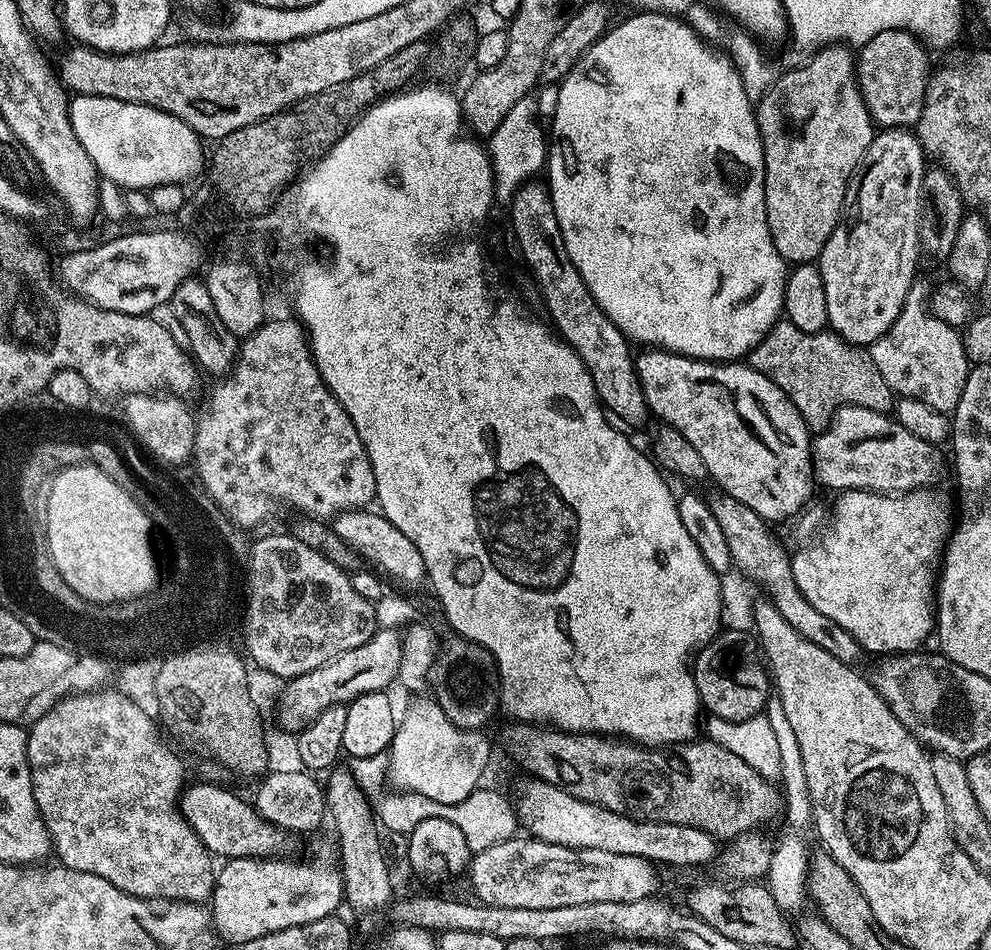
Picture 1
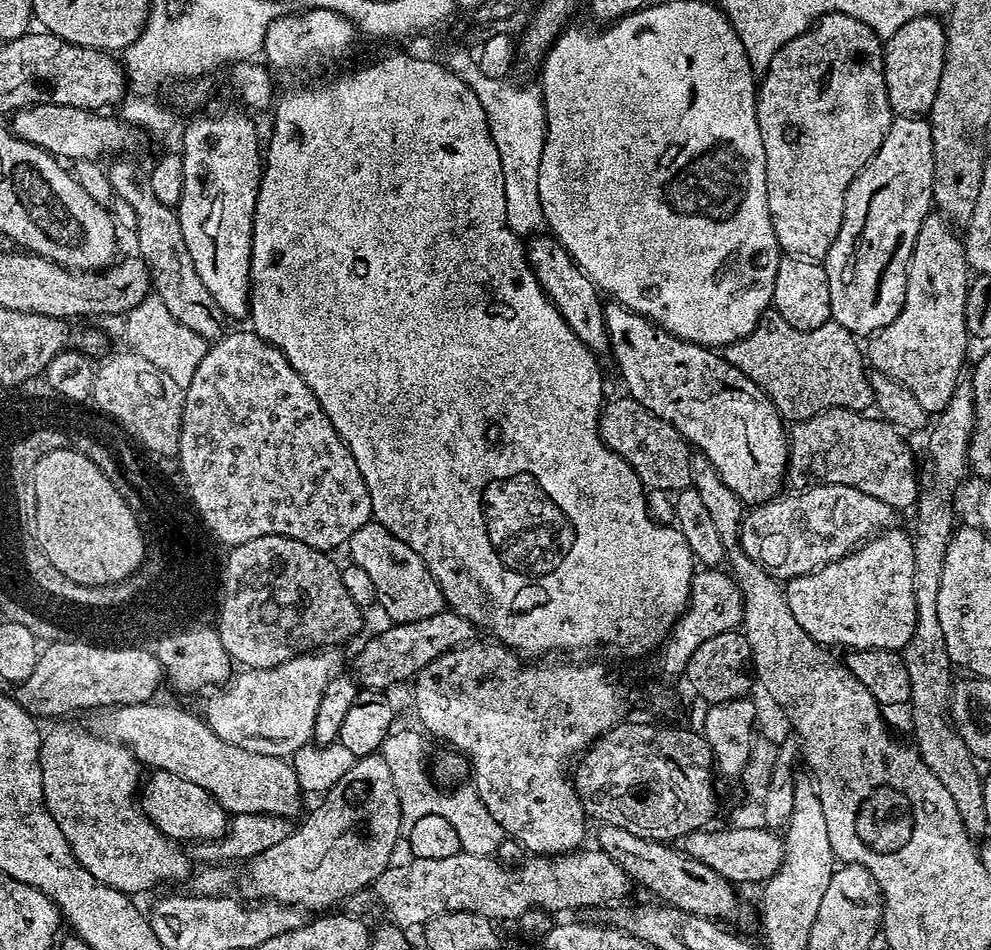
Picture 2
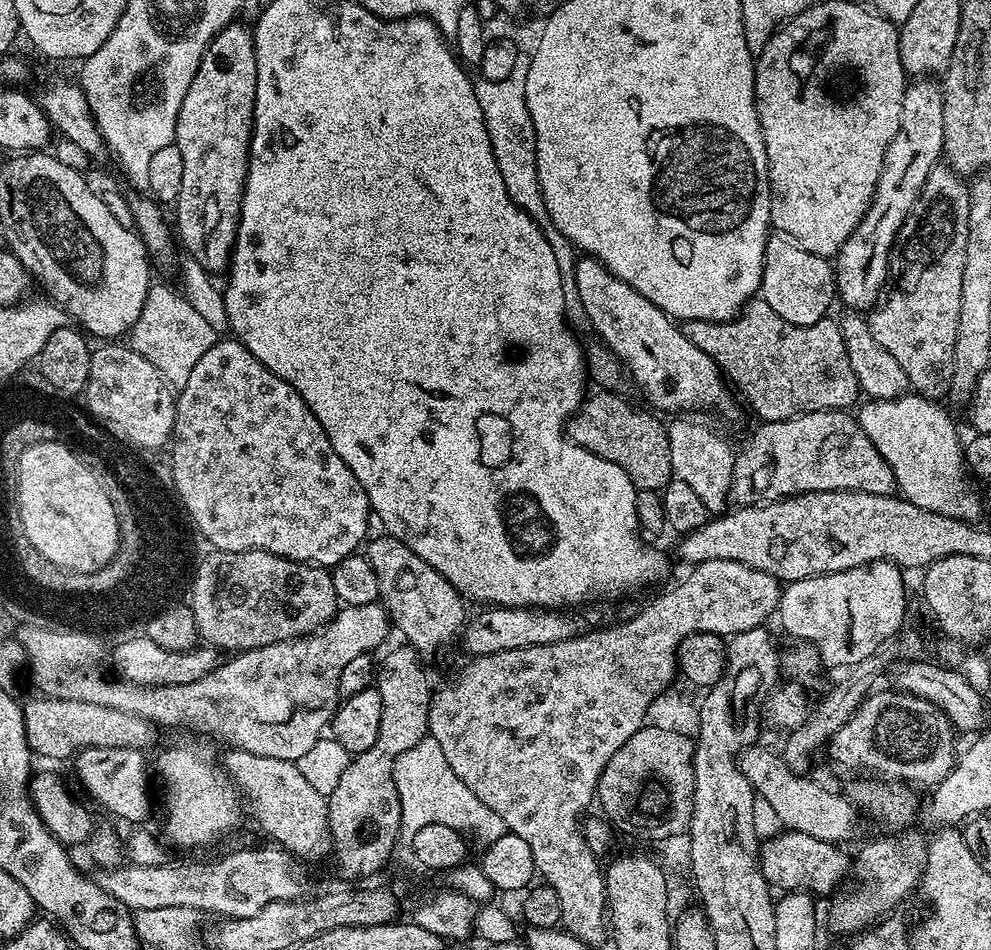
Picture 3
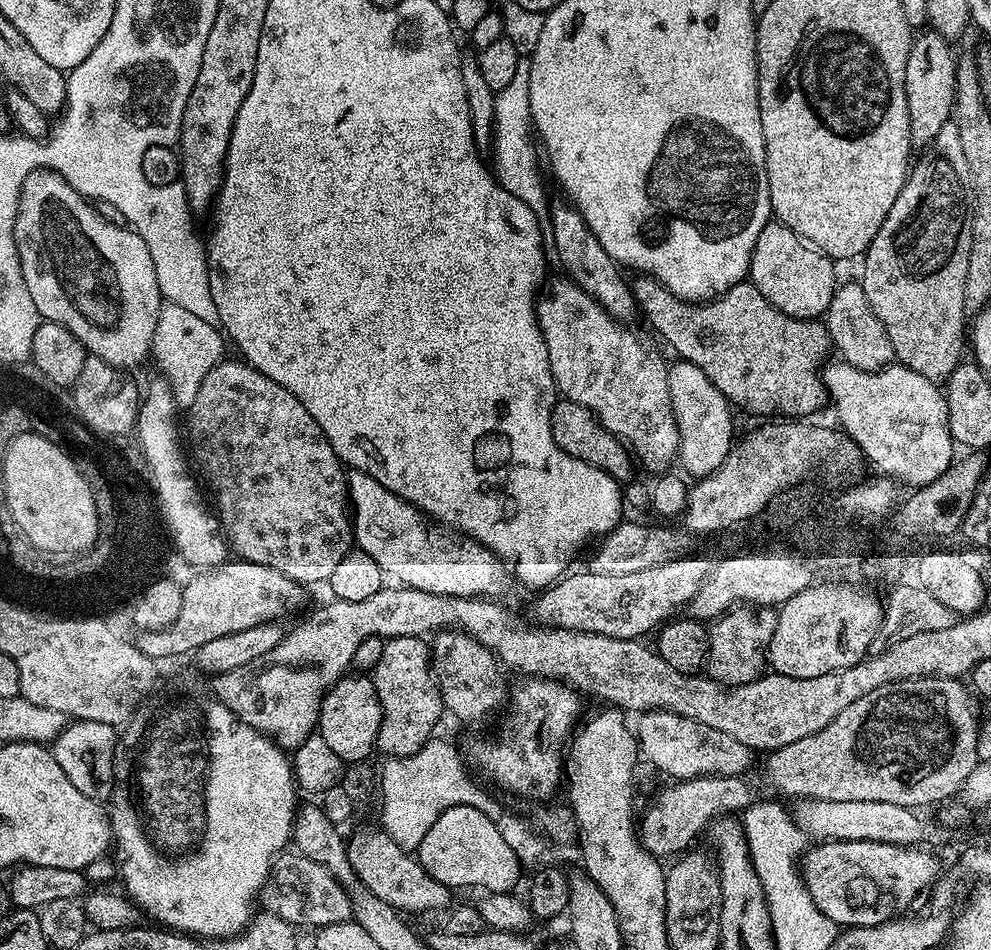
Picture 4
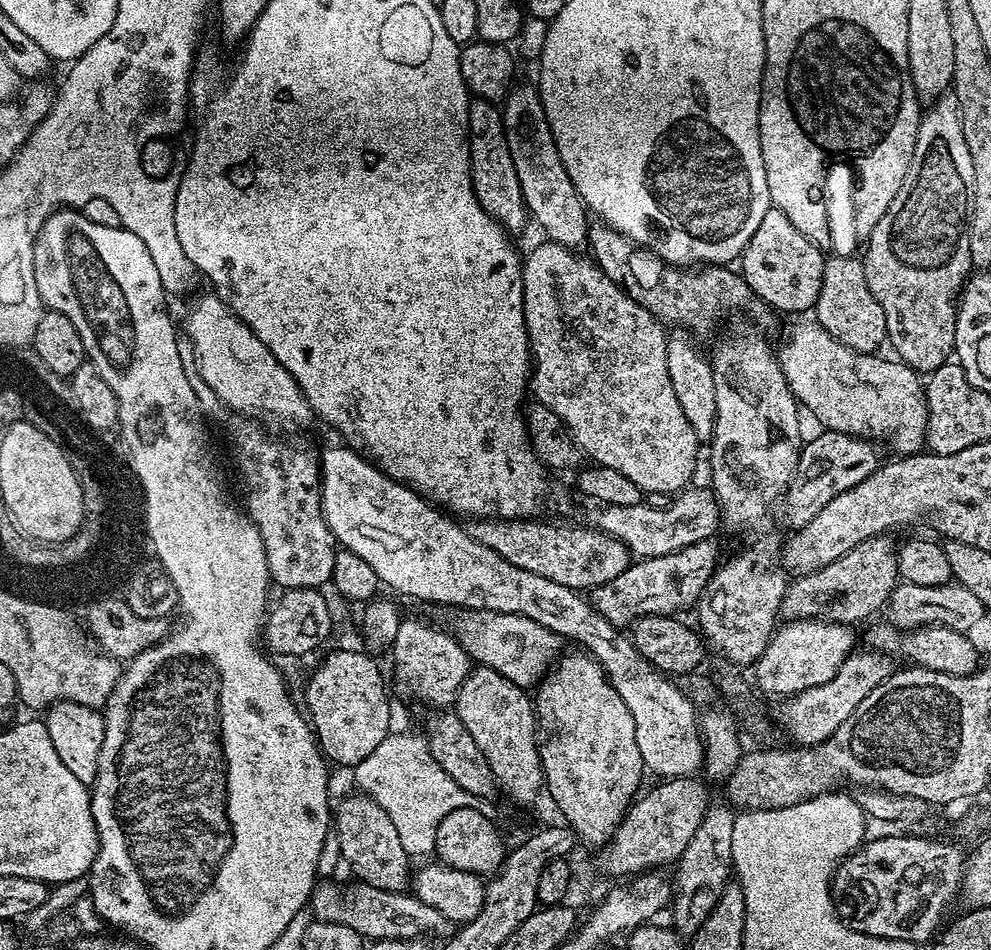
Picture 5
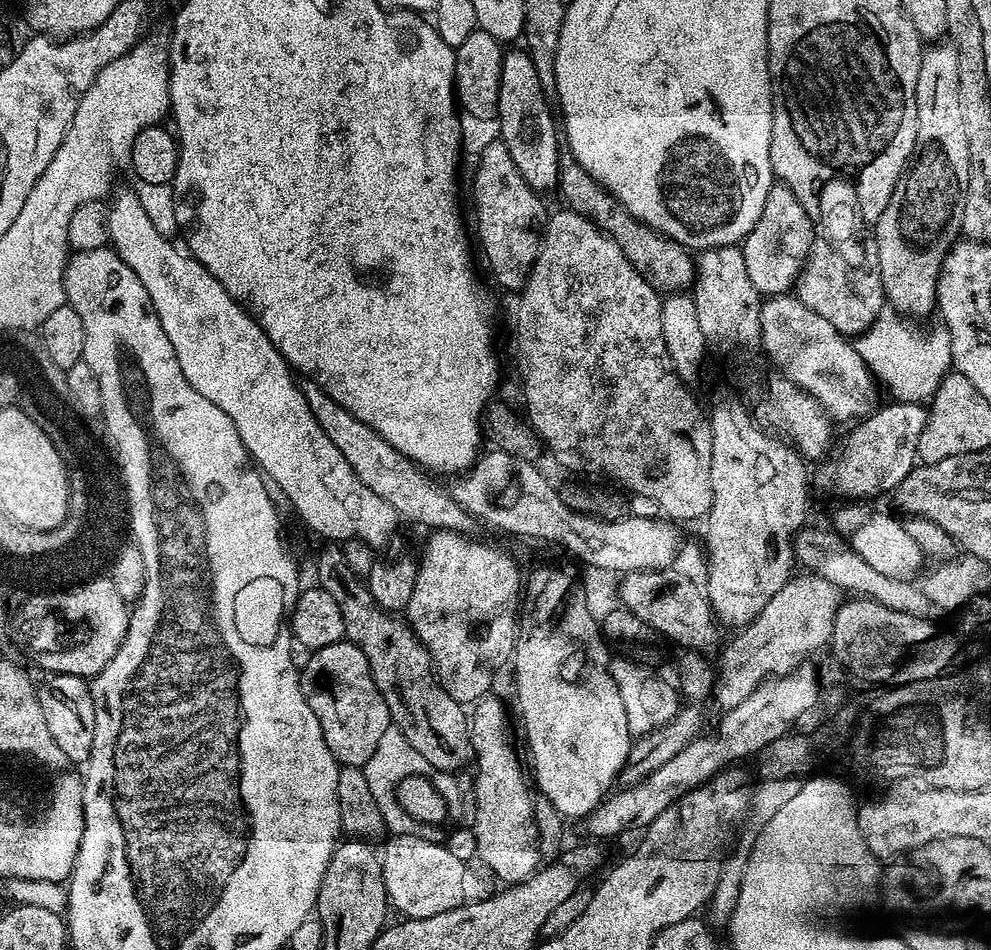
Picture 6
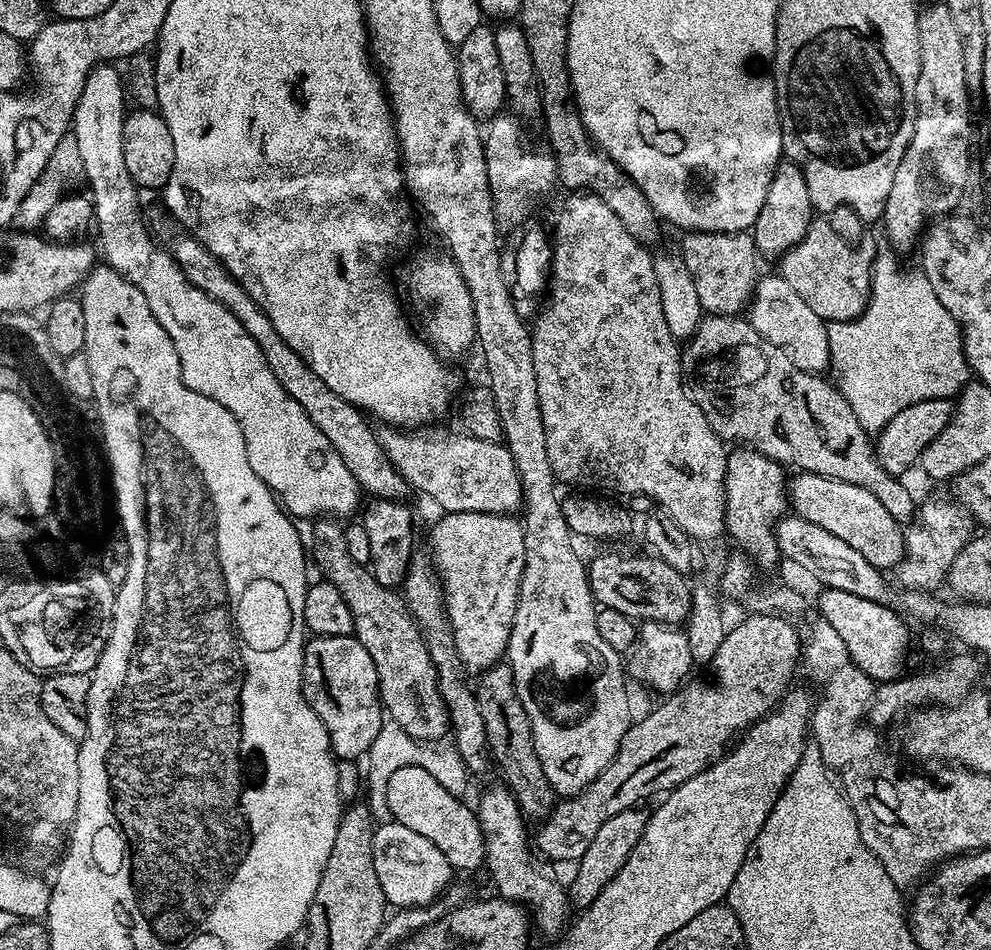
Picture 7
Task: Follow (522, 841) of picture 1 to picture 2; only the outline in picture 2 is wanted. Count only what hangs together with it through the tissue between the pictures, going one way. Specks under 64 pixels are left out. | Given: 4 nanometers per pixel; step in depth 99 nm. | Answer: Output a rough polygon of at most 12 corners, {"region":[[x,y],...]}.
{"region":[[584,846],[408,858],[373,882],[385,917],[419,929],[443,912],[516,922],[623,901],[630,877]]}

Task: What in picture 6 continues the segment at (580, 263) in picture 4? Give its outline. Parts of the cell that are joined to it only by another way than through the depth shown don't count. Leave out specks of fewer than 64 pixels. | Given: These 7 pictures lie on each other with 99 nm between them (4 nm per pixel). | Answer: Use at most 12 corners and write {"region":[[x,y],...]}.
{"region":[[505,51],[498,136],[539,194],[562,140],[527,51]]}

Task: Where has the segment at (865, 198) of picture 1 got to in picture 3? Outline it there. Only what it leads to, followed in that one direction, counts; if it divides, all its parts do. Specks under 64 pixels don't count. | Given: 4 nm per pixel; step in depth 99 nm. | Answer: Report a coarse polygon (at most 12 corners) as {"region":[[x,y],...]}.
{"region":[[905,87],[900,129],[834,257],[845,309],[875,308],[898,230],[944,154],[944,94]]}

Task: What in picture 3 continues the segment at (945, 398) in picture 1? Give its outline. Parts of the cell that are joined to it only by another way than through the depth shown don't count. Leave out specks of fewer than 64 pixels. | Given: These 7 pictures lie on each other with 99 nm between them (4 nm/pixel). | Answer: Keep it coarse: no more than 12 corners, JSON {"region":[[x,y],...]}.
{"region":[[941,162],[866,316],[919,395],[952,381],[968,184]]}

